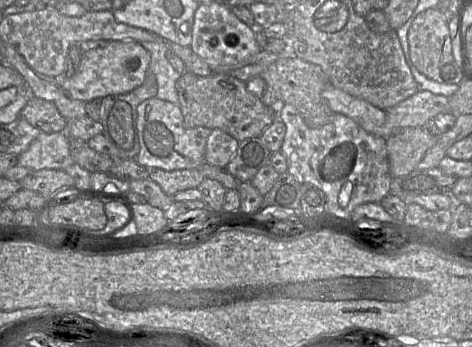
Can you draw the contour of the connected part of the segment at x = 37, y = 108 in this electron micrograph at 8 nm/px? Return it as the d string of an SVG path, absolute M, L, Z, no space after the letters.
M31 96L20 116L41 132L65 132L67 120L50 101Z

